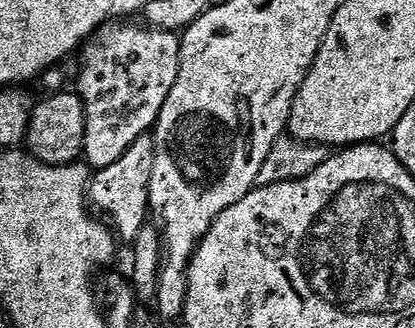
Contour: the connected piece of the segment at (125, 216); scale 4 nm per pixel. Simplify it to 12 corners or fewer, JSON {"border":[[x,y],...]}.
{"border":[[153,135],[97,169],[89,207],[119,241],[147,225]]}

